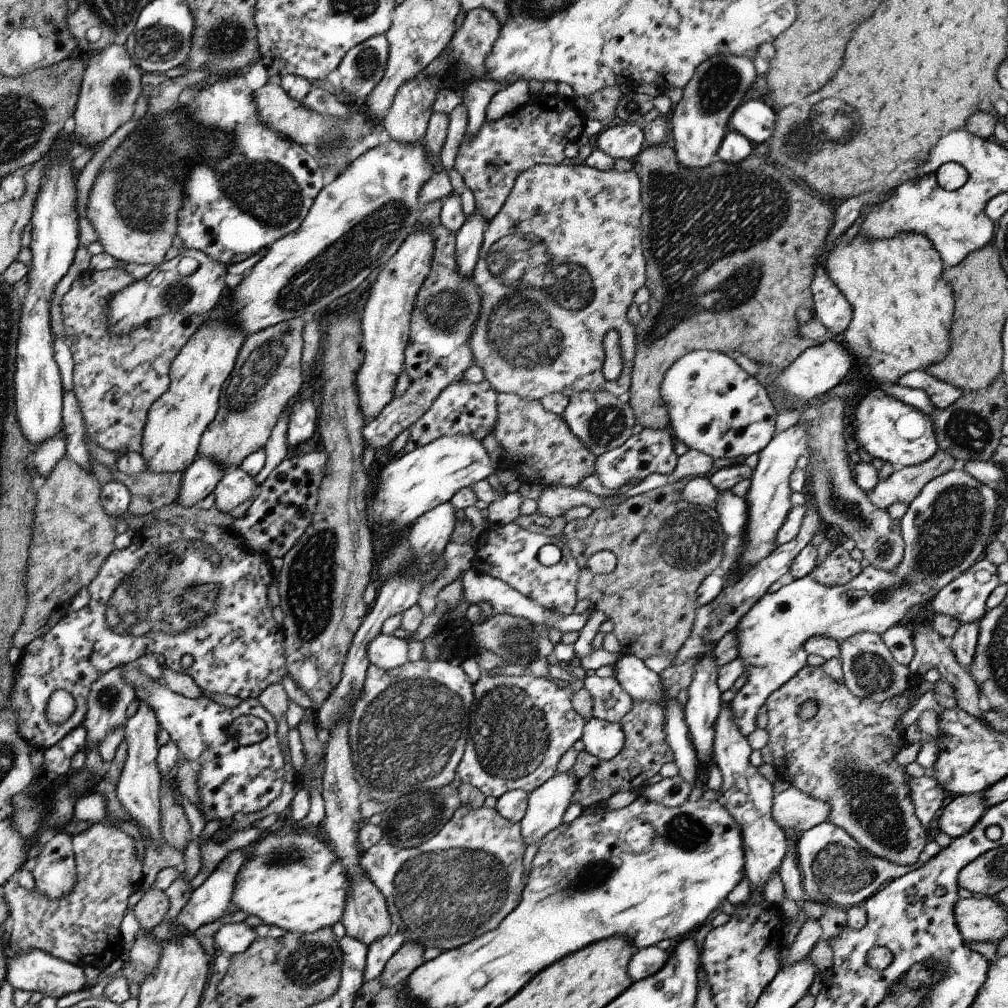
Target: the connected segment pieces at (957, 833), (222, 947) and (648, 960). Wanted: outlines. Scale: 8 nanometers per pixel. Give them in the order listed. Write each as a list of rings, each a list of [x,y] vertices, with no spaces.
[[[982,792],[956,796],[939,814],[938,828],[950,838],[960,838],[972,832],[974,824],[986,814],[986,798]]]
[[[244,922],[226,924],[214,936],[215,949],[217,954],[228,952],[231,956],[238,955],[245,952],[256,938],[259,938],[256,930]]]
[[[658,946],[637,949],[636,954],[628,962],[628,976],[637,982],[654,976],[668,962],[670,955]]]

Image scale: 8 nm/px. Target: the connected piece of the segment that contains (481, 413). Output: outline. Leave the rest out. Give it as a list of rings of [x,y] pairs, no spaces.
[[[484,380],[480,383],[458,381],[444,388],[428,412],[410,428],[410,438],[404,446],[404,452],[408,453],[442,436],[454,436],[454,434],[466,434],[472,438],[483,440],[495,430],[498,410],[496,400],[499,393],[495,392],[491,385]]]

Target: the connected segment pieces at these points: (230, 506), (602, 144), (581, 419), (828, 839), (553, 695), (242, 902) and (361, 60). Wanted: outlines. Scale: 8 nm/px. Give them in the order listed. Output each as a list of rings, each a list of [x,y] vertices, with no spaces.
[[[240,468],[230,469],[218,482],[214,492],[216,508],[223,513],[230,513],[236,506],[255,497],[259,493],[259,486]]]
[[[628,123],[604,128],[593,145],[614,160],[622,158],[634,162],[646,143],[641,124]]]
[[[586,390],[572,394],[561,417],[572,434],[580,438],[582,443],[593,454],[596,454],[597,458],[627,442],[630,436],[633,436],[632,432],[634,432],[634,424],[636,424],[636,418],[629,402],[622,402],[606,390],[601,392],[588,392]]]
[[[828,821],[798,836],[796,860],[802,874],[806,899],[838,906],[844,910],[863,904],[870,896],[879,892],[878,888],[882,884],[908,872],[901,865],[873,856],[868,850],[862,848],[846,830]]]
[[[482,674],[473,684],[474,701],[468,726],[468,743],[457,768],[462,783],[472,784],[484,794],[496,799],[510,792],[522,790],[530,794],[552,779],[564,754],[583,736],[586,721],[571,703],[571,695],[552,678],[526,676],[497,676]]]
[[[271,830],[252,843],[248,852],[249,856],[246,856],[244,864],[236,874],[232,900],[230,900],[230,904],[234,905],[238,912],[256,916],[264,925],[276,926],[286,930],[287,933],[297,934],[309,934],[320,928],[334,927],[342,919],[350,880],[337,854],[328,850],[316,836],[310,834],[274,836]]]
[[[385,35],[372,36],[348,50],[337,68],[341,76],[341,89],[352,92],[356,101],[364,102],[382,80],[388,56],[389,43]]]

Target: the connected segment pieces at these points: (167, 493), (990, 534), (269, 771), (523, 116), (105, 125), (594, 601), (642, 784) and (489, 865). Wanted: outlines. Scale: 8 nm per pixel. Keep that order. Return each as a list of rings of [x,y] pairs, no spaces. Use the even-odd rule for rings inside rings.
[[[114,467],[111,469],[116,481],[122,482],[130,491],[129,511],[135,517],[174,503],[180,494],[184,478],[184,471],[154,473],[148,470],[128,476]]]
[[[954,470],[930,480],[922,488],[922,492],[908,505],[908,510],[900,520],[900,532],[905,544],[902,561],[892,572],[881,570],[876,566],[864,568],[858,576],[844,585],[824,586],[818,584],[812,575],[794,580],[788,586],[782,586],[778,592],[764,594],[748,614],[738,622],[736,638],[738,638],[738,657],[744,662],[746,684],[730,702],[732,720],[736,722],[742,736],[748,737],[756,727],[756,718],[760,708],[764,706],[768,696],[794,677],[804,666],[809,656],[804,652],[806,640],[812,636],[830,636],[838,643],[852,634],[874,632],[882,635],[886,630],[899,624],[908,614],[908,610],[919,604],[932,600],[942,588],[972,568],[976,562],[986,556],[986,548],[994,538],[1001,525],[1003,504],[996,490],[985,486],[964,470]]]
[[[136,662],[130,665],[122,669],[122,678],[132,685],[138,701],[144,700],[153,708],[161,728],[168,732],[171,740],[195,769],[198,776],[198,798],[206,822],[220,820],[222,828],[230,826],[236,813],[252,814],[252,810],[264,810],[272,800],[280,796],[284,784],[284,760],[276,738],[276,720],[272,722],[273,714],[260,701],[248,699],[240,702],[236,708],[226,708],[204,695],[190,699],[173,692],[163,681],[156,681],[144,674]],[[245,715],[261,718],[268,726],[268,736],[262,742],[240,746],[228,734],[232,722]]]
[[[561,95],[530,97],[523,106],[502,116],[499,120],[485,121],[478,134],[472,138],[465,138],[460,144],[454,169],[464,179],[466,189],[470,189],[476,199],[476,212],[490,221],[506,202],[514,187],[515,181],[522,172],[529,170],[532,166],[540,164],[558,165],[567,161],[564,157],[564,148],[568,143],[578,143],[584,135],[584,125],[587,118],[574,106],[574,101]]]
[[[112,44],[90,57],[85,67],[81,94],[70,124],[84,147],[94,147],[100,140],[107,140],[124,125],[132,121],[136,100],[140,98],[140,70],[134,66],[124,45]]]
[[[680,480],[626,499],[620,504],[612,504],[608,508],[596,508],[587,518],[571,520],[562,530],[562,537],[580,568],[578,601],[590,600],[592,609],[604,612],[610,624],[614,624],[613,634],[620,642],[621,652],[642,660],[650,656],[674,658],[680,652],[680,648],[692,634],[698,608],[697,589],[706,576],[720,567],[724,556],[723,533],[715,508],[686,503],[686,500],[682,500],[684,486],[684,480]],[[603,550],[616,555],[616,568],[610,574],[592,574],[587,561]]]
[[[634,700],[634,708],[620,724],[624,732],[624,747],[611,760],[602,761],[582,750],[576,758],[576,764],[570,770],[576,776],[576,792],[572,794],[570,805],[580,804],[583,809],[598,802],[607,801],[614,794],[635,792],[640,794],[647,786],[648,780],[660,772],[660,768],[673,761],[672,750],[666,744],[664,732],[664,708],[656,702]]]
[[[460,806],[440,832],[438,832],[436,836],[431,837],[427,842],[417,847],[408,848],[394,846],[394,844],[389,844],[383,839],[381,842],[378,842],[376,846],[372,846],[368,851],[361,853],[360,866],[362,866],[362,870],[368,874],[368,878],[376,884],[376,888],[384,894],[388,913],[391,917],[391,932],[389,934],[400,932],[402,936],[407,936],[407,941],[416,942],[416,944],[420,944],[424,949],[430,948],[431,946],[432,948],[440,948],[440,950],[446,951],[459,948],[464,944],[468,944],[470,940],[478,938],[478,936],[481,936],[484,932],[494,930],[494,928],[518,906],[521,900],[520,894],[524,891],[526,884],[523,864],[526,848],[527,846],[524,846],[524,840],[522,840],[519,823],[510,822],[510,820],[503,818],[494,808],[482,806],[482,808],[476,808],[476,810],[474,810],[474,808]]]

